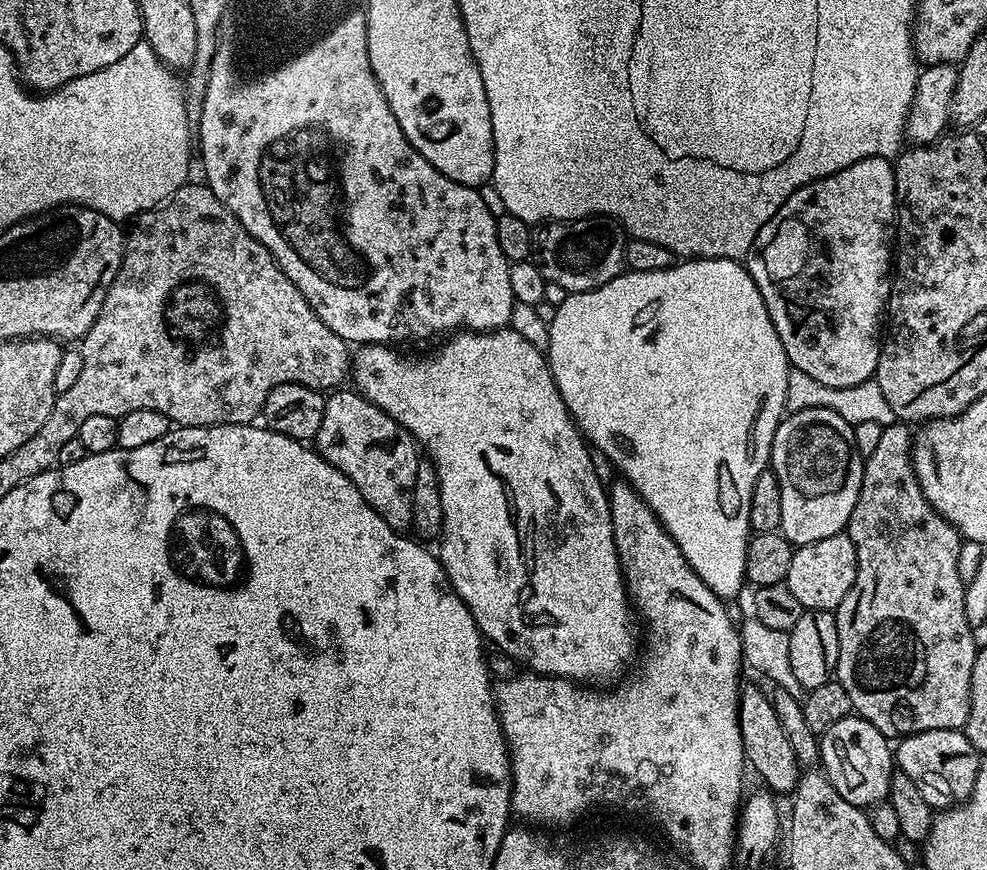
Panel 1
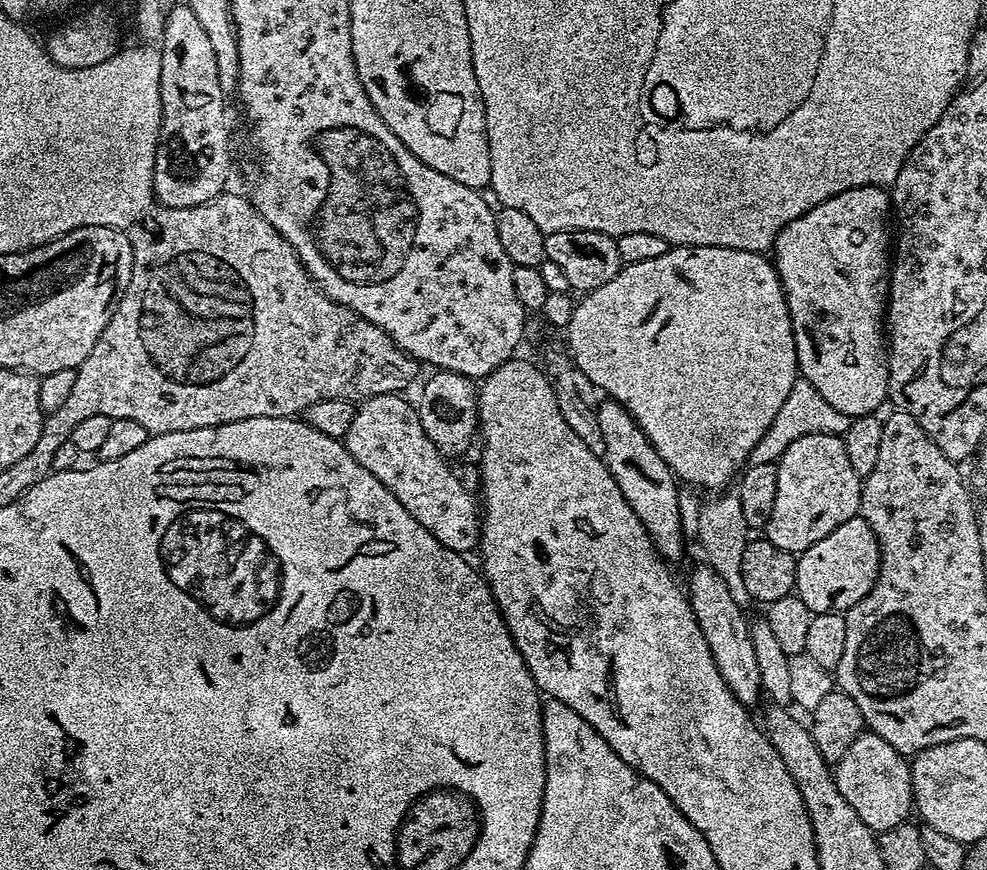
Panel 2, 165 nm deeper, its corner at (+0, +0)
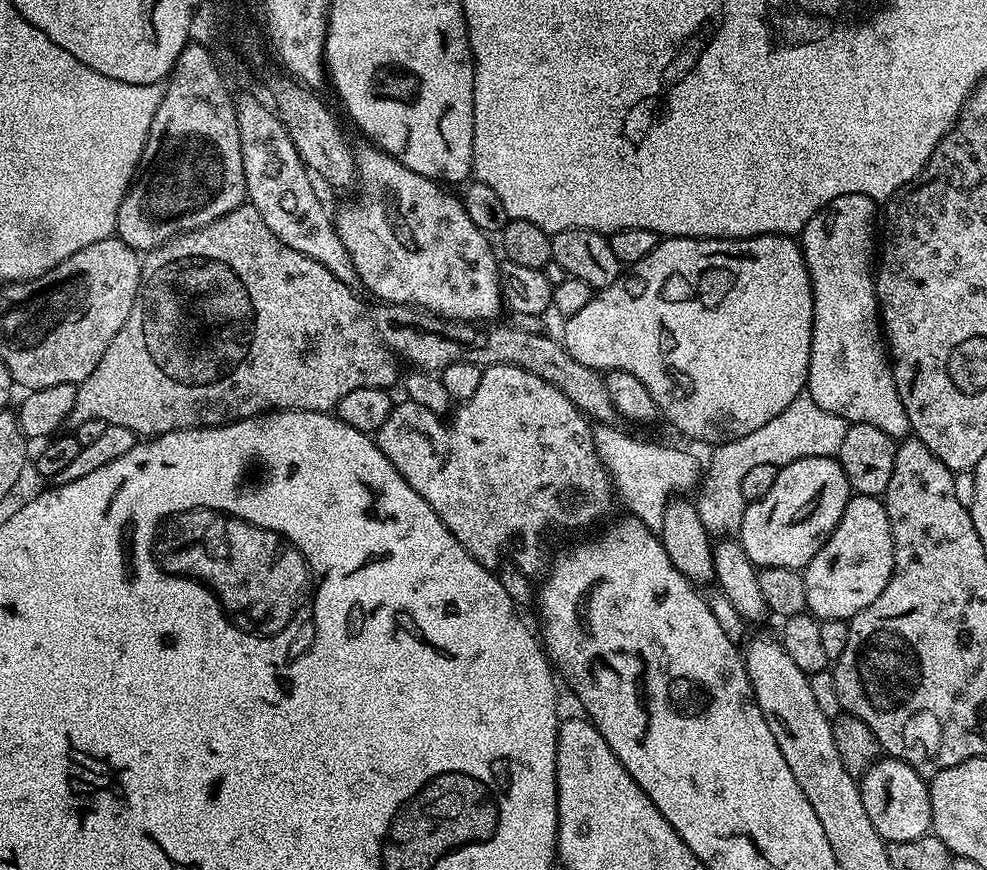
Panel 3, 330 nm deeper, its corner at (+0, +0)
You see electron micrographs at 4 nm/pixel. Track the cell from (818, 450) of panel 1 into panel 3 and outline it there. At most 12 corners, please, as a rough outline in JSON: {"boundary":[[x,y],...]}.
{"boundary":[[839,459],[779,469],[745,507],[738,539],[757,569],[803,569],[838,526]]}

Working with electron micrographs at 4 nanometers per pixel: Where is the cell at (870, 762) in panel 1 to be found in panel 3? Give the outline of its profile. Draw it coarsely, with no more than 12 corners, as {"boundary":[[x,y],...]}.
{"boundary":[[881,758],[859,777],[862,806],[888,844],[929,835],[925,777]]}

